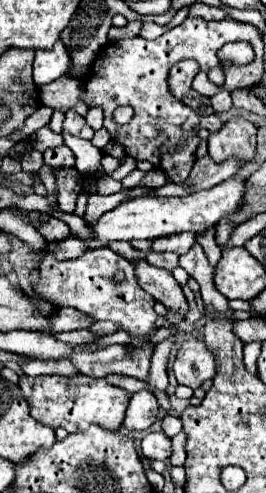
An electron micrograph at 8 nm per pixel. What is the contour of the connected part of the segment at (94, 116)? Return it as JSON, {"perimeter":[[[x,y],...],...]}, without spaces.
{"perimeter":[[[94,107],[88,110],[86,123],[94,130],[98,131],[103,127],[104,115],[101,108]]]}

